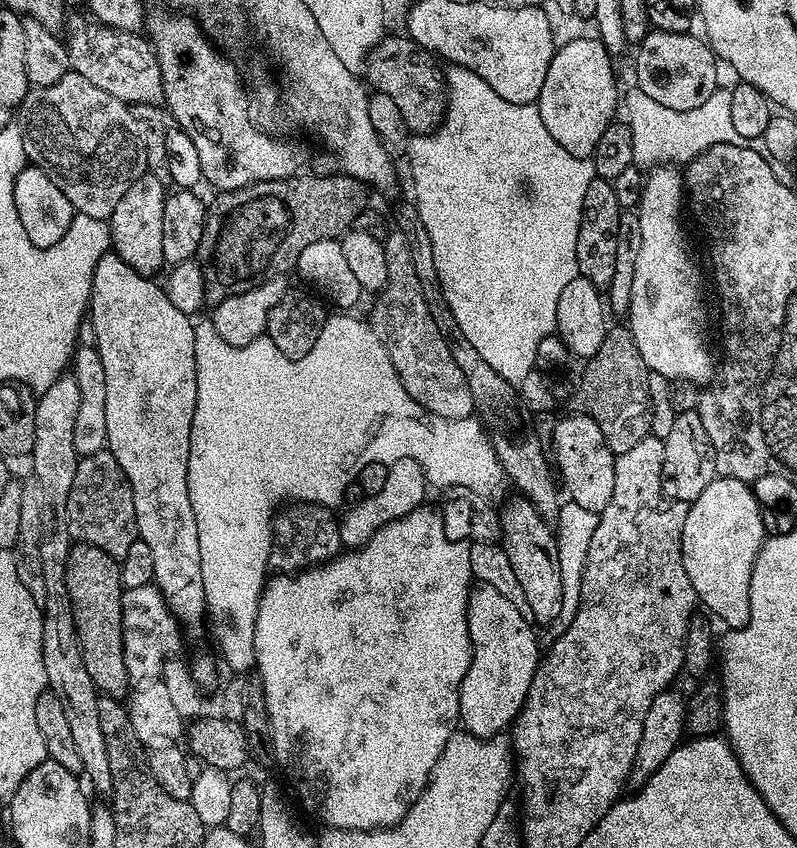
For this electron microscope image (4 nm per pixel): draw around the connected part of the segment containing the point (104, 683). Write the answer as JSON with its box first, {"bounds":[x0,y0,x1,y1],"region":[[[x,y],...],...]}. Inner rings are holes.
{"bounds":[66,543,130,701],"region":[[[73,543],[66,558],[66,590],[74,610],[74,626],[82,646],[82,662],[96,684],[97,693],[123,701],[130,692],[124,657],[124,631],[122,630],[122,598],[120,566],[117,557],[106,554],[89,544]]]}

